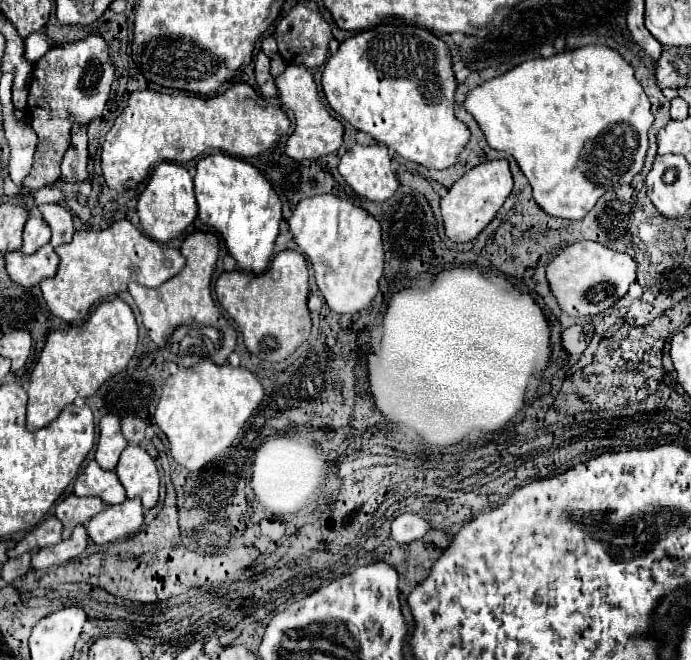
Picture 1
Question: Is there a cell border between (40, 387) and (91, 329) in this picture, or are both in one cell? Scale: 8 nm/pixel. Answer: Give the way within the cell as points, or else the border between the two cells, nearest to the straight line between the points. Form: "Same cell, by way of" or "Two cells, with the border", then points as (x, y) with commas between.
Same cell, by way of (46, 380), (46, 356)

